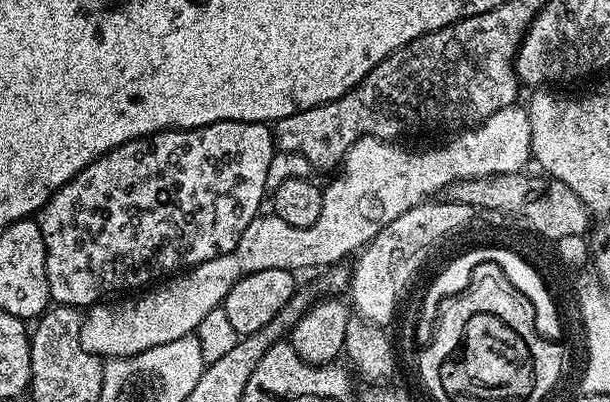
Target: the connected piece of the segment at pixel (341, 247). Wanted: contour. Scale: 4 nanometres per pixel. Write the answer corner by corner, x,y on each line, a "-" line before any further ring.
520,104
502,108
498,112
494,112
494,116
481,122
479,126
465,129
449,138
452,139
445,146
436,146
433,150
407,150
404,146
383,142
383,137
380,136
360,138
346,152
342,163
344,174
337,173
335,175
337,178
329,186
323,187
322,216
318,216
318,220
313,226
294,228
290,224
286,224
286,220
277,218
271,212
257,216
246,228
246,232
242,232
238,244
230,252
220,254
214,260
206,260
202,264
185,269
183,272
156,284
161,284
161,286
153,285
148,288
153,288
153,290
145,289
140,292
145,292
145,294
140,294
137,298
121,297
119,299
121,302
117,306
97,304
87,307
80,333
82,348
86,348
86,352
107,360
109,358
134,356
138,352
146,352
158,344
170,344
170,340
178,340
182,336
195,332
198,324
202,324
202,319
205,316
210,316
210,312
221,309
230,288
234,288
234,284
238,284
238,280
242,280
247,274
262,272
266,268
299,272
299,270
308,270
311,266
327,268
341,263
351,250
356,252
367,246
371,238
378,236
378,232
382,232
382,228
386,228
386,224
390,224
390,220
398,220
398,216
402,216
402,212
414,208
419,202
431,199
441,191
445,184
462,178
519,174
527,167
524,165
530,162
532,158
530,120
527,109

